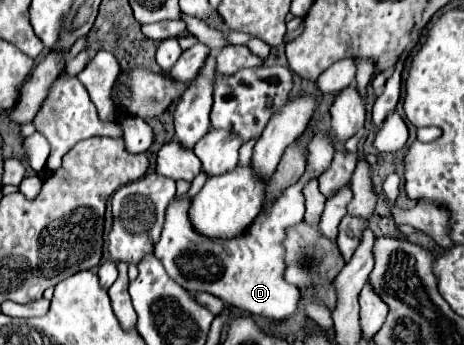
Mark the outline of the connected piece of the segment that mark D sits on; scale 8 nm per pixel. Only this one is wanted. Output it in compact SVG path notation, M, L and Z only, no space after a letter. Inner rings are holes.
M315 132L315 136L311 138L311 144L309 144L309 168L303 174L303 178L295 186L289 186L275 200L275 204L271 208L267 208L261 216L255 218L253 226L249 226L247 232L243 232L241 236L237 236L233 240L211 240L211 238L205 238L201 234L195 234L195 230L193 230L193 226L189 222L189 206L191 206L191 202L185 202L185 200L171 202L169 208L167 208L167 216L165 216L161 238L155 244L155 256L161 260L161 264L165 266L167 274L179 286L183 286L185 290L191 290L191 292L209 292L209 294L221 298L225 304L231 304L233 308L243 310L243 312L249 312L249 314L255 314L255 316L263 316L263 318L277 320L277 322L279 320L287 320L297 310L299 290L295 290L295 286L283 282L283 266L285 266L285 262L283 262L283 246L281 246L281 242L285 238L285 228L289 228L295 222L303 220L305 198L303 198L301 188L305 186L305 182L311 176L319 176L329 166L331 158L333 158L333 152L335 150L333 150L333 144L331 144L331 136L325 134L325 132Z

